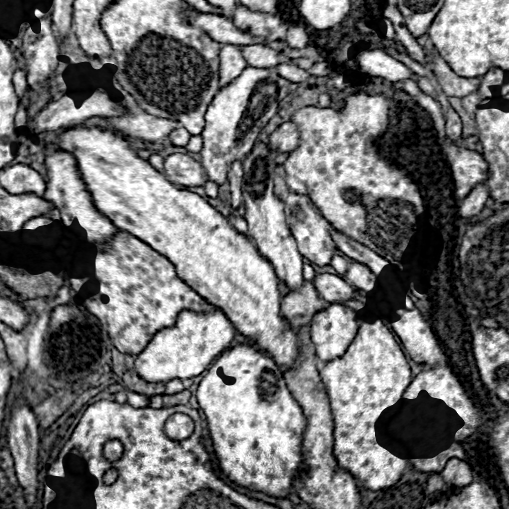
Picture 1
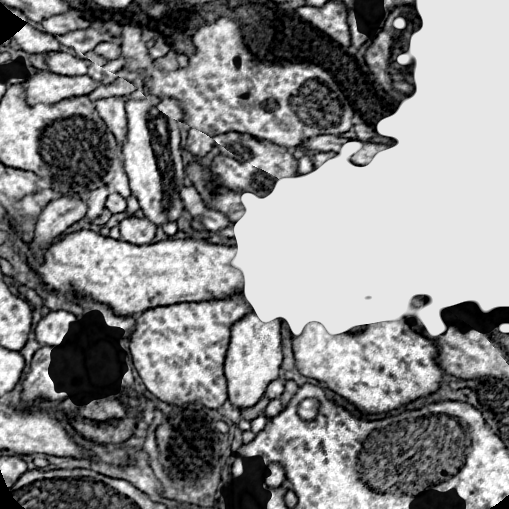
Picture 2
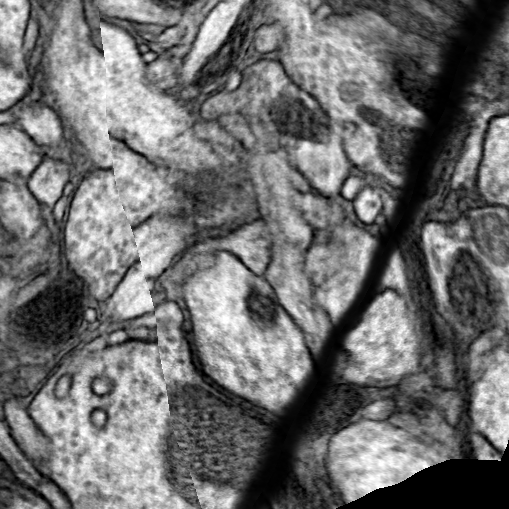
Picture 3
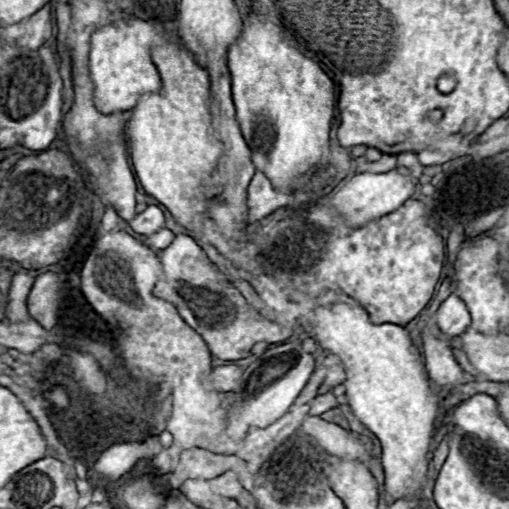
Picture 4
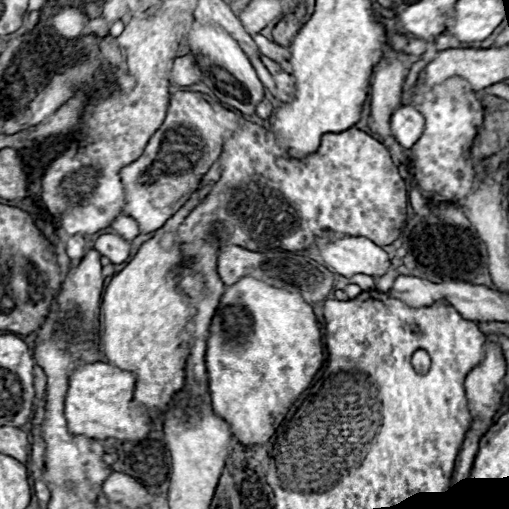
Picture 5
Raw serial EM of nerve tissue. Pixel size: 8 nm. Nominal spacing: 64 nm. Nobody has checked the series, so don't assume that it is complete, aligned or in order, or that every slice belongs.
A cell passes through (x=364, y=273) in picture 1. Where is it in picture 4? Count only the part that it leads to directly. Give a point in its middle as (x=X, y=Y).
(x=148, y=222)

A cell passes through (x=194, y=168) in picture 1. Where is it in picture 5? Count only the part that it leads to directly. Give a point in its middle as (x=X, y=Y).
(x=285, y=85)

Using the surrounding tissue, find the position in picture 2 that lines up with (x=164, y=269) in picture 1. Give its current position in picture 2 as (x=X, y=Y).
(x=188, y=311)

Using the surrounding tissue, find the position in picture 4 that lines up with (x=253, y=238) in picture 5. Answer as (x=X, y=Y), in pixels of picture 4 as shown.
(x=281, y=221)

